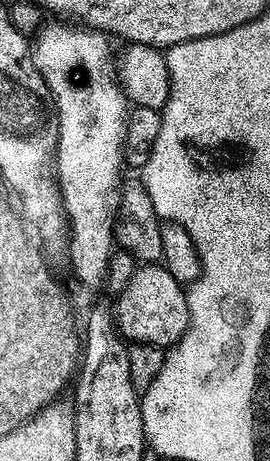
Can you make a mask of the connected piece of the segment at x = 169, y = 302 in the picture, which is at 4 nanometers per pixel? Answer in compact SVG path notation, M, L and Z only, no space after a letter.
M140 265L126 289L115 296L114 323L125 340L171 348L188 332L188 296L185 288L162 265Z

